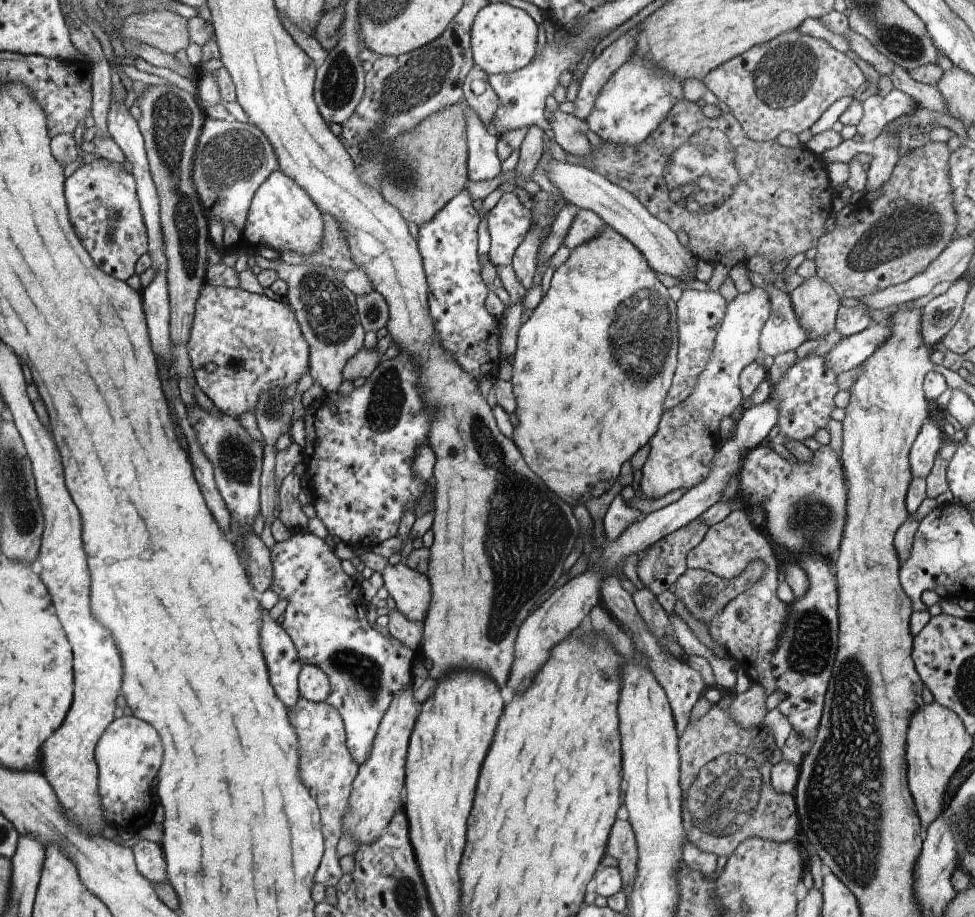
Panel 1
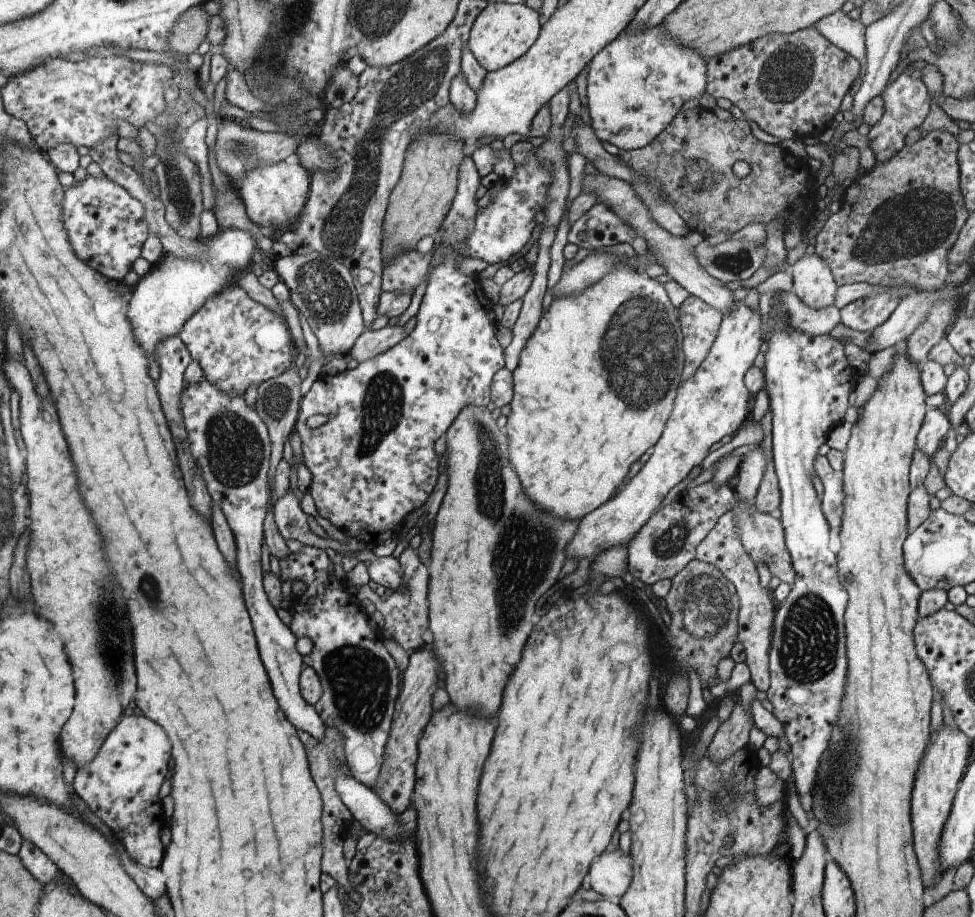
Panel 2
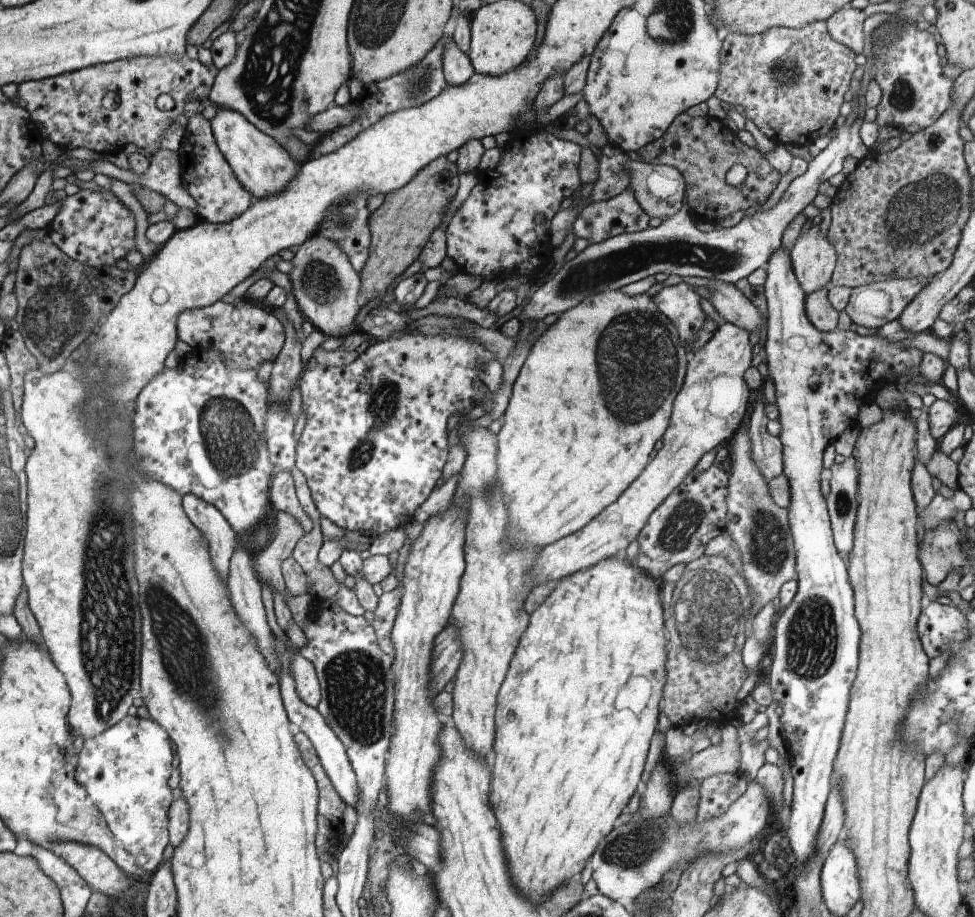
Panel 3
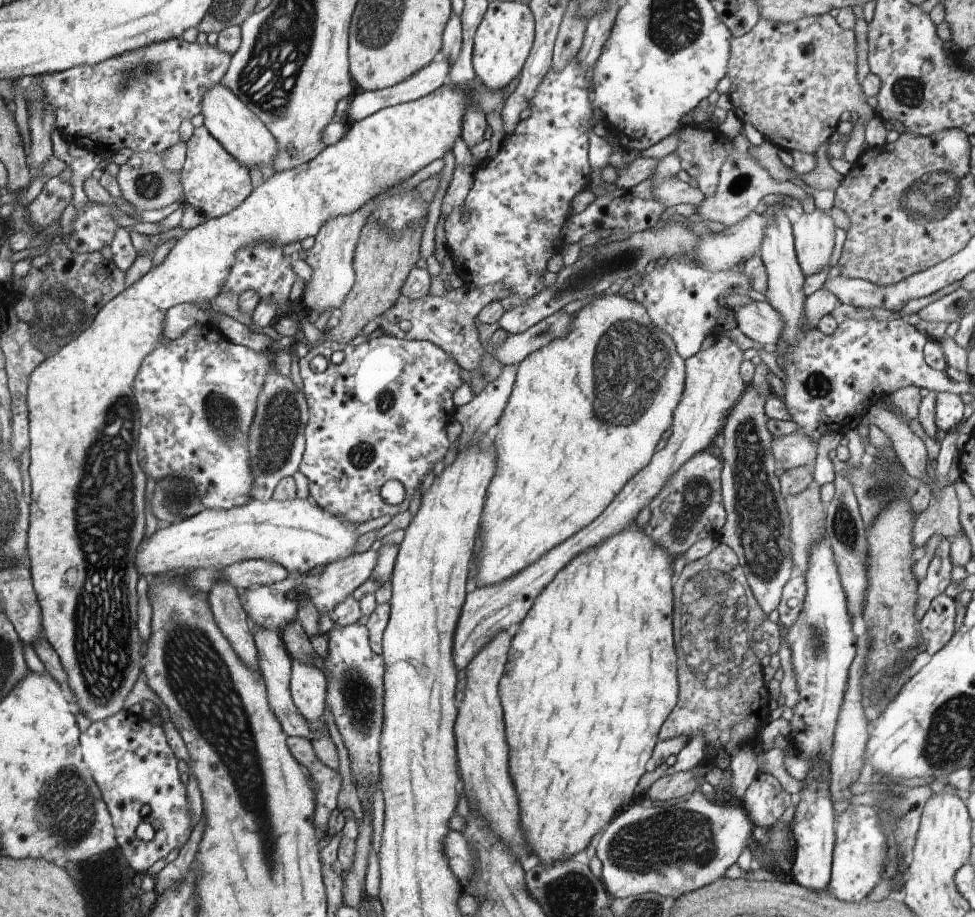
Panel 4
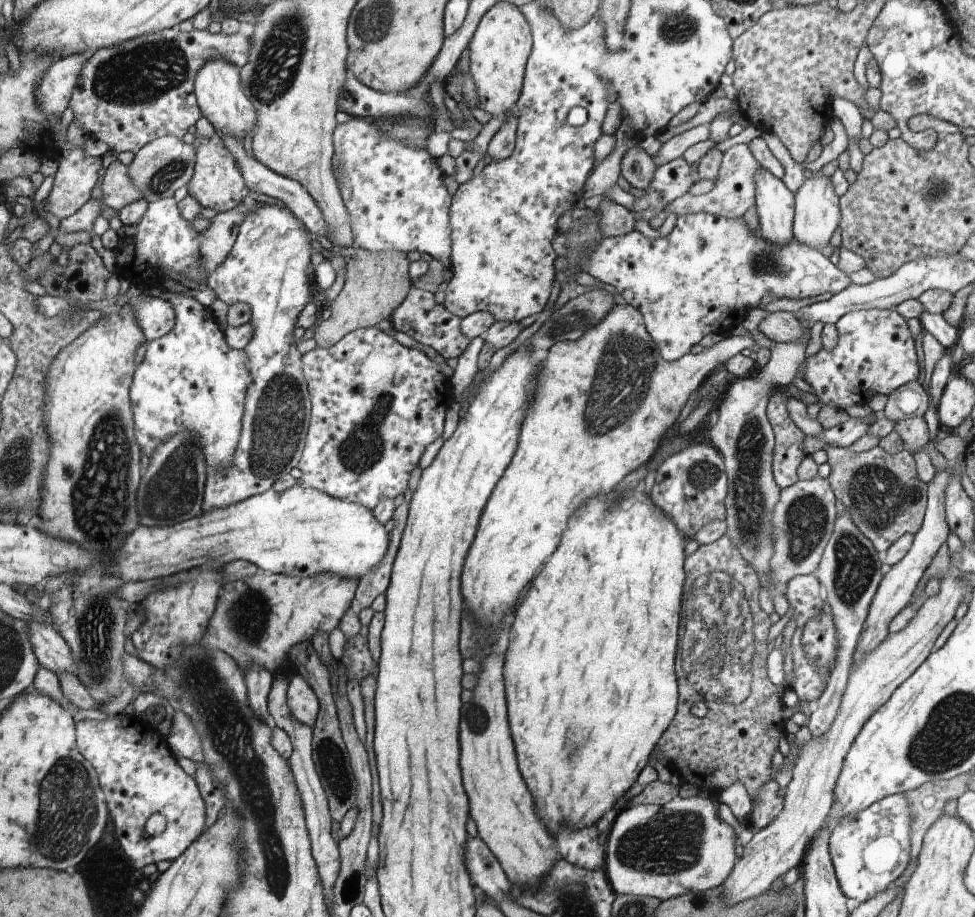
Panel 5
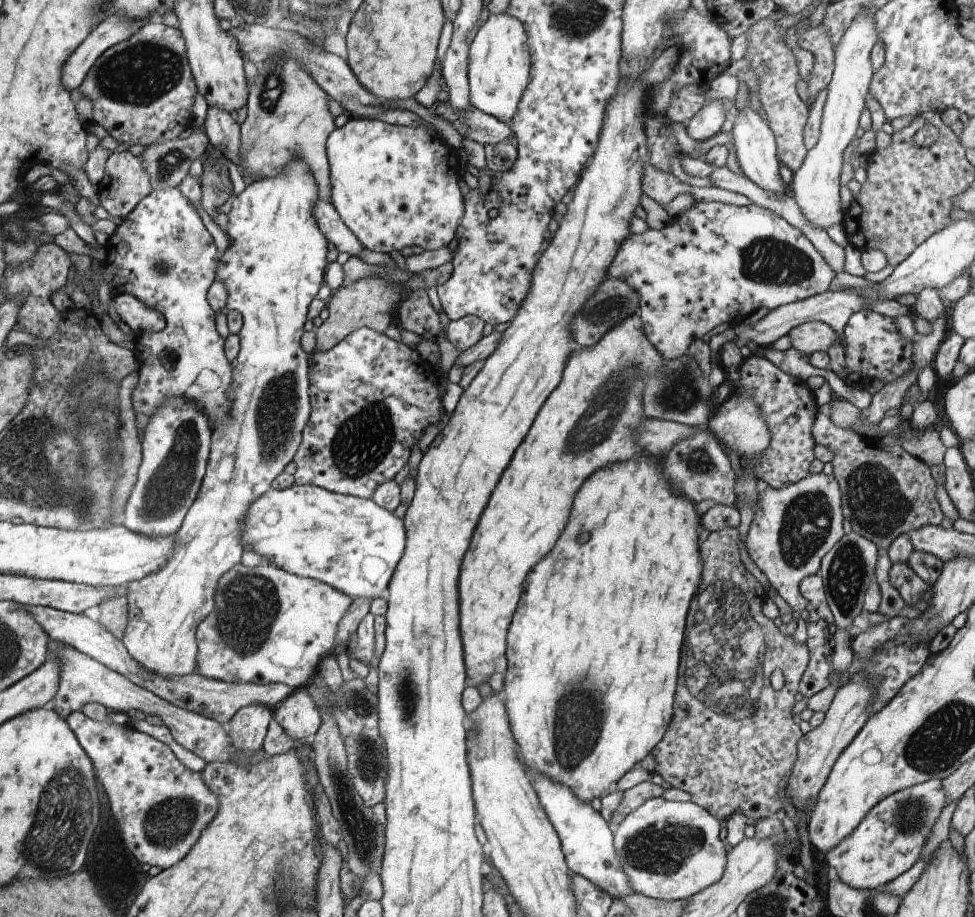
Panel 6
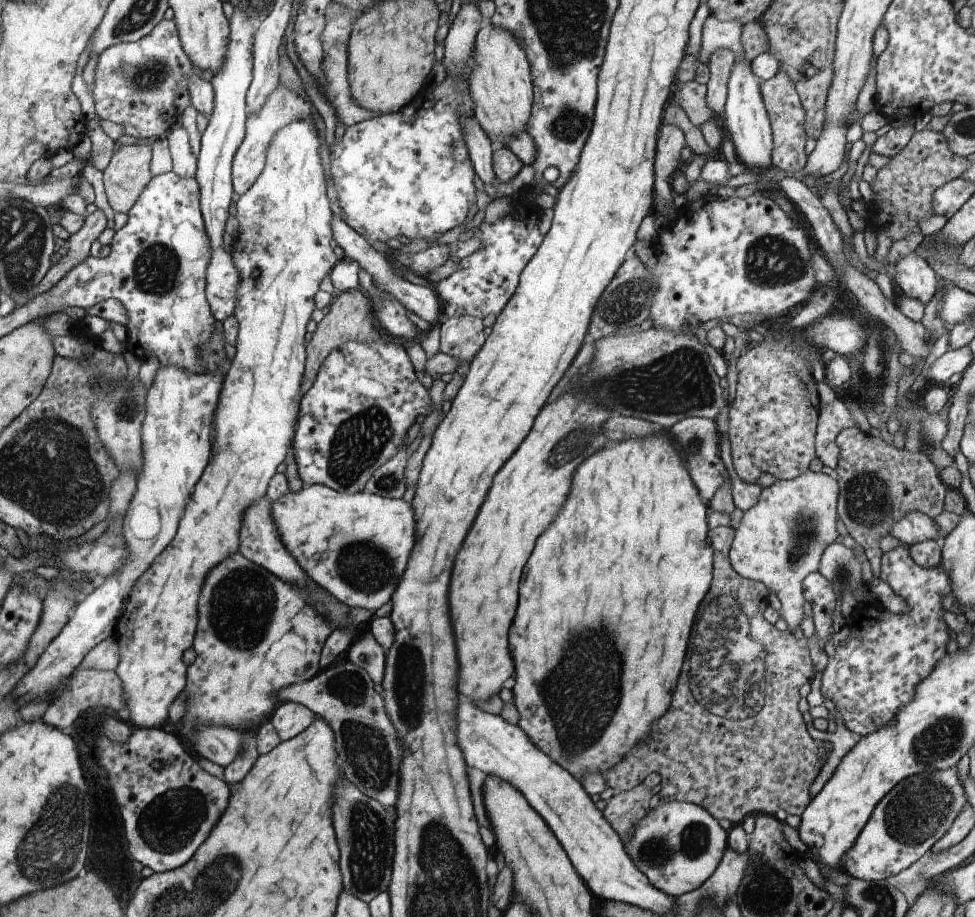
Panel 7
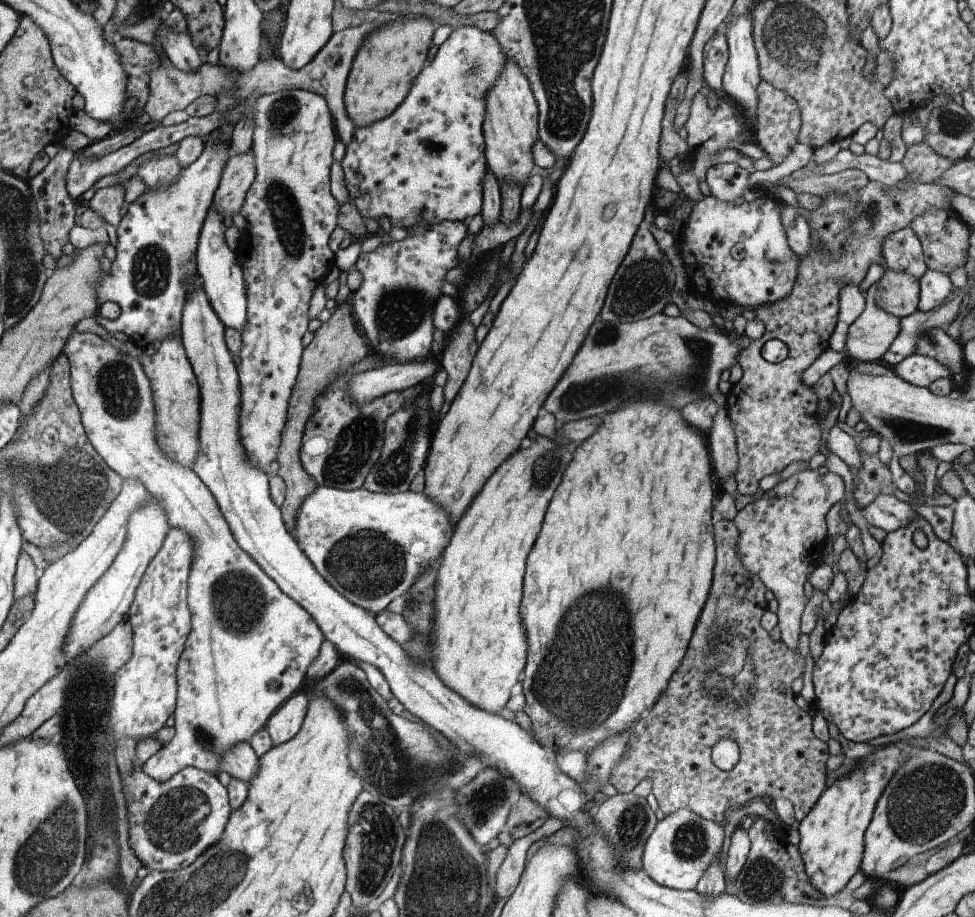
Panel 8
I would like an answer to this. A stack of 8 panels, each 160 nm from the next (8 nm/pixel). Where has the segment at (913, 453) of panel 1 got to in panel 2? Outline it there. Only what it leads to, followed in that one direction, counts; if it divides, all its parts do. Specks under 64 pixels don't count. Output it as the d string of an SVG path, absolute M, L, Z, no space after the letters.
M940 407L927 408L917 434L917 449L932 460L936 451L943 445L951 427L948 416L940 410Z

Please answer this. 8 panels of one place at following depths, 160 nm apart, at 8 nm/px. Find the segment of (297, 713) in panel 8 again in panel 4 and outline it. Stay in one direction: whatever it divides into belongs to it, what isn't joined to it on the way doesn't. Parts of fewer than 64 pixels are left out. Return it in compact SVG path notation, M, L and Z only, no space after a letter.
M292 658L289 687L296 708L307 721L314 722L324 714L328 685L322 669Z

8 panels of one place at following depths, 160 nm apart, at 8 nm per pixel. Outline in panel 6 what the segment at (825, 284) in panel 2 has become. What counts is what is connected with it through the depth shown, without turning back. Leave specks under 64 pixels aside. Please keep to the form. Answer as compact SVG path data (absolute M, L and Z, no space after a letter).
M874 13L856 17L846 29L836 48L835 67L821 117L819 141L807 151L802 166L793 173L788 184L789 193L803 217L812 226L825 231L831 226L842 224L845 215L840 201L840 170L845 162L842 153L858 132L858 119L865 109L866 94L875 73L871 63L871 50L878 39Z

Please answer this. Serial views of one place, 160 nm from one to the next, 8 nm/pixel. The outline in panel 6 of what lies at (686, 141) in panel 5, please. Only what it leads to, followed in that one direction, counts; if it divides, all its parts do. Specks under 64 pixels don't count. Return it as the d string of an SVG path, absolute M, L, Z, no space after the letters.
M721 99L704 104L687 122L687 133L692 140L702 142L721 132L726 118Z

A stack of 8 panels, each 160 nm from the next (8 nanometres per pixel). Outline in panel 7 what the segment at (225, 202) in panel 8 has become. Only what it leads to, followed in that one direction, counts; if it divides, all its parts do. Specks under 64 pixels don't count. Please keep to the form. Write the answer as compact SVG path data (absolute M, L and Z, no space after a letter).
M279 82L279 85L274 89L274 92L272 92L272 94L270 94L270 96L268 96L268 100L266 100L266 102L264 102L264 104L262 105L262 108L261 108L257 113L248 113L248 115L247 115L246 124L245 124L245 135L244 135L244 138L243 138L242 144L240 144L240 146L238 147L238 150L236 151L236 154L234 155L234 158L233 158L233 171L232 171L233 192L236 192L236 194L240 194L240 195L242 196L248 189L252 188L252 186L253 186L254 184L256 184L256 182L257 182L257 180L258 180L258 177L261 176L261 174L262 174L262 172L263 172L263 170L264 170L264 168L265 168L265 166L266 166L267 154L268 154L268 152L269 152L269 149L270 149L270 146L271 146L271 142L272 142L274 136L275 136L276 134L278 134L278 132L279 132L280 130L284 129L285 126L290 125L293 121L300 120L300 119L308 119L309 117L312 118L312 122L314 122L314 119L313 119L313 117L312 117L312 102L311 102L311 100L306 100L306 98L300 96L300 94L297 94L295 91L289 90L285 85L283 85L282 83Z

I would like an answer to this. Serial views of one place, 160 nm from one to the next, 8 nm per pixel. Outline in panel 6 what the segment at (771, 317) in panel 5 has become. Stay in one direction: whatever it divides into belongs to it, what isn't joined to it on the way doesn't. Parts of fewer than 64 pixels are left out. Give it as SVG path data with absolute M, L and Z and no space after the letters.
M806 321L799 324L791 328L787 336L792 347L809 356L816 351L827 352L831 344L841 337L831 326L820 321Z

